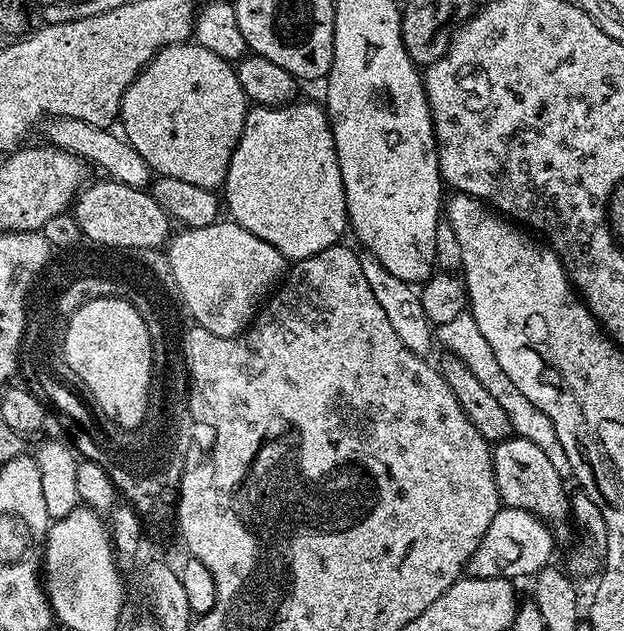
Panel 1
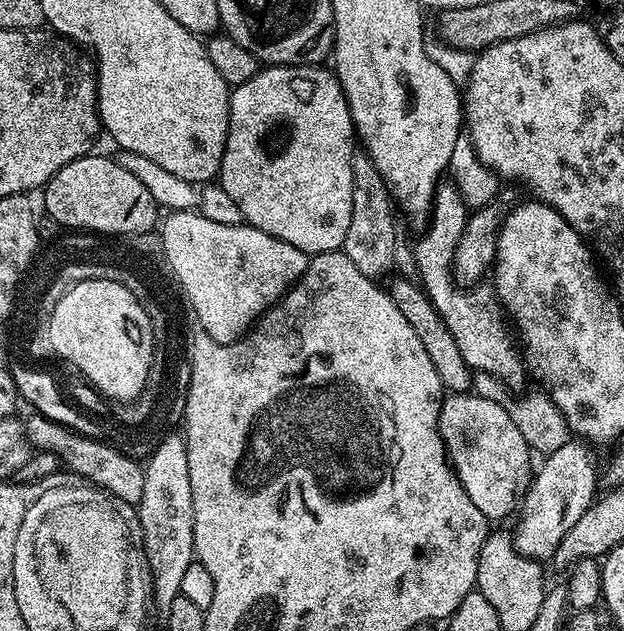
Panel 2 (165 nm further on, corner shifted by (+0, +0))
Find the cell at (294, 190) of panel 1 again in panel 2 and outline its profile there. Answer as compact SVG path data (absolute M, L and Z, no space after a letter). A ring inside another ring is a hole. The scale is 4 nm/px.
M282 64L279 66L264 66L254 74L249 81L233 87L228 97L230 114L228 115L228 137L226 138L226 150L222 154L222 166L218 183L238 202L238 210L242 210L245 221L274 238L288 242L296 246L309 257L317 256L323 252L339 252L346 242L346 232L350 225L351 206L353 205L353 178L351 177L351 156L354 151L354 129L350 106L344 97L344 91L340 85L335 71L331 67L320 64Z

